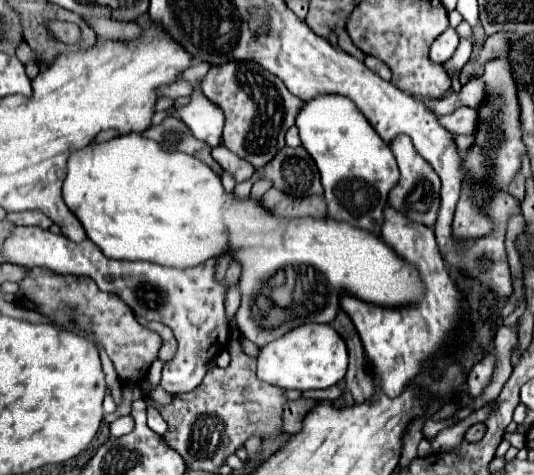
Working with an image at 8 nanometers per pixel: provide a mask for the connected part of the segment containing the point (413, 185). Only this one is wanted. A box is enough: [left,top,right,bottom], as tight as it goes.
[388,135,440,227]

